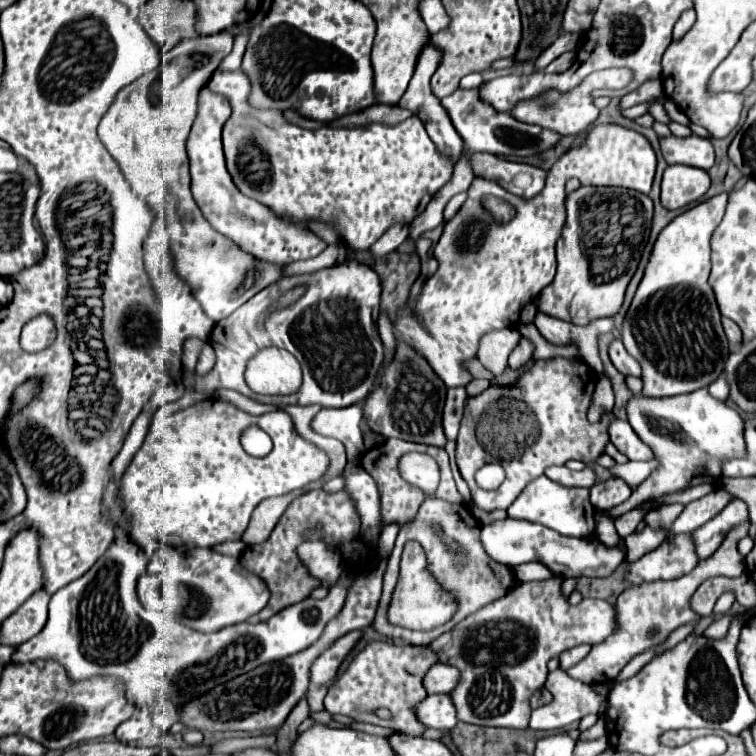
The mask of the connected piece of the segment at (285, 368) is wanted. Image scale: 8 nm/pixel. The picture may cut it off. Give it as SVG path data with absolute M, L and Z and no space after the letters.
M268 348L252 358L245 371L248 386L258 394L290 394L300 388L300 364L286 350Z

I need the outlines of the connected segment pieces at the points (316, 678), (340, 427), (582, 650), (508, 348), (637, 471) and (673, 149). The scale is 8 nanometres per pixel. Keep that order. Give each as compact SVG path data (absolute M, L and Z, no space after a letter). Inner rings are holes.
M360 630L356 632L348 632L344 636L340 636L336 642L332 642L314 662L310 668L310 684L312 686L320 686L320 684L330 684L336 676L338 666L342 664L344 656L354 648L354 644L358 642L358 638L362 636Z
M360 404L338 408L338 410L322 408L312 420L312 428L322 436L344 440L348 460L358 460L354 458L354 454L358 456L364 452L364 446L360 446L362 444L362 420L364 420L364 412ZM354 440L360 440L360 442L354 442Z
M574 646L570 650L566 650L564 654L560 654L560 668L566 670L568 666L574 666L576 662L580 662L580 658L584 658L584 654L588 654L590 646Z
M504 328L498 332L490 332L480 340L478 360L496 376L500 376L508 368L508 356L520 342L520 332L516 328Z
M652 458L650 462L626 462L626 464L616 464L610 472L624 478L632 490L638 488L638 484L642 484L656 468L660 466L660 462L656 458Z
M696 134L688 138L660 138L662 154L668 164L690 164L702 170L710 170L716 164L716 152L708 138Z

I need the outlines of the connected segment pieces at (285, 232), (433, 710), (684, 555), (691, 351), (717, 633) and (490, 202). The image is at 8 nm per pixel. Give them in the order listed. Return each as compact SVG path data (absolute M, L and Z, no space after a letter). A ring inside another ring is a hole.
M204 88L200 92L198 116L194 120L194 126L188 138L192 194L202 214L220 234L226 234L256 258L266 258L268 262L280 262L280 264L316 258L328 246L322 238L308 234L308 230L296 230L294 226L288 226L284 220L276 218L268 208L262 208L260 202L244 196L234 186L224 164L222 138L220 138L222 126L228 118L230 118L230 106L224 100L224 96L212 94L208 88Z
M432 694L424 698L424 702L416 706L416 710L418 710L420 722L424 722L424 726L428 728L452 730L458 724L456 708L448 694Z
M678 534L676 538L668 538L668 542L656 550L644 554L640 560L628 562L624 580L628 586L656 580L674 580L688 574L696 564L698 558L692 554L692 536Z
M718 194L708 198L684 214L676 216L658 236L650 262L646 266L644 278L636 290L632 306L624 318L622 342L630 356L634 356L642 366L644 396L646 398L668 398L678 394L688 394L706 388L714 382L728 360L728 340L720 324L720 312L714 300L714 292L708 284L710 274L710 240L714 230L724 218L728 194Z
M724 614L724 616L718 618L714 624L710 624L710 628L708 628L704 634L706 634L706 636L712 636L712 638L722 638L722 636L728 632L732 620L734 620L732 614Z
M484 198L484 206L488 206L492 214L496 214L498 222L508 222L508 218L512 218L512 206L500 202L498 198Z

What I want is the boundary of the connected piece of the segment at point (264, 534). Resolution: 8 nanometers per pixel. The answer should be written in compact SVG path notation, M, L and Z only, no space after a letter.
M296 490L292 494L286 494L284 498L268 498L264 500L252 516L250 526L246 528L242 542L244 544L256 544L256 542L264 542L264 538L268 538L268 534L272 532L272 526L276 526L280 514L284 514L284 510L288 508L288 504L300 496L302 490Z

